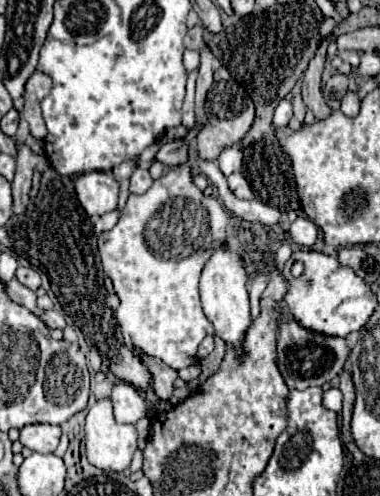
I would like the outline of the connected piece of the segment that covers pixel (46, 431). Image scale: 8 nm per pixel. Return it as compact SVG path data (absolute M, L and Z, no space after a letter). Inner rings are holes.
M27 425L21 429L21 443L23 447L37 451L37 453L53 453L59 445L61 427L55 425Z

